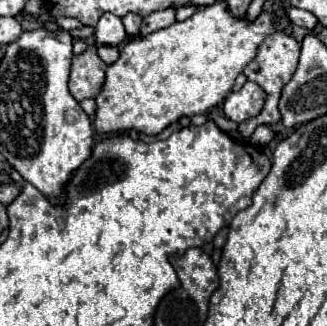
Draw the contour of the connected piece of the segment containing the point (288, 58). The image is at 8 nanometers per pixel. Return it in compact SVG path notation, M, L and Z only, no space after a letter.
M275 31L273 35L269 35L263 41L263 45L259 47L257 57L245 67L243 73L247 75L247 79L253 81L253 83L257 83L267 93L267 98L259 115L238 124L238 131L244 140L249 139L257 126L263 124L272 125L280 121L281 115L278 110L278 101L281 94L281 87L293 77L295 67L297 67L297 61L299 61L299 43L291 35L287 35L283 31Z

